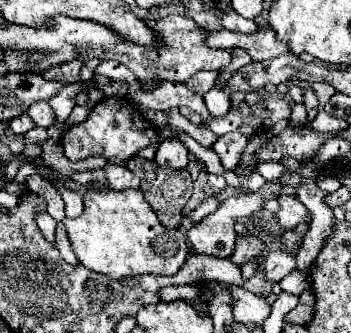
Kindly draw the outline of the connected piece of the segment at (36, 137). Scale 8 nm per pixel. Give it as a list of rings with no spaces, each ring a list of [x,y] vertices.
[[[35,126],[24,135],[25,143],[40,145],[48,139],[47,130],[45,128]]]

